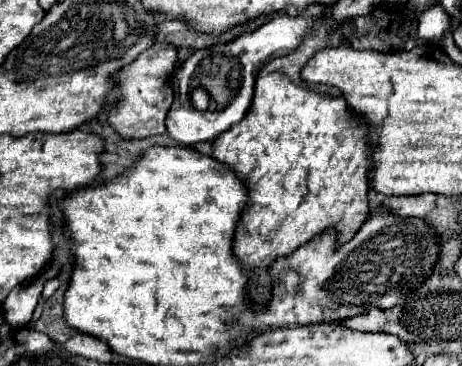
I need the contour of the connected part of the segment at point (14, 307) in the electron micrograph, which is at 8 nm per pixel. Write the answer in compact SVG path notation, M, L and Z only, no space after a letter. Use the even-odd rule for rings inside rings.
M44 272L30 286L26 286L26 288L18 286L8 294L8 298L4 300L2 306L4 306L6 320L8 320L10 326L22 328L32 320L34 308L38 304L38 296L40 296L46 280L50 280L55 276L53 272Z

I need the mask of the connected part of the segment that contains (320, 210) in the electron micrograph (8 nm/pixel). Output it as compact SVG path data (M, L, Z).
M270 64L260 70L246 118L214 140L212 154L212 158L230 164L248 186L250 200L234 236L234 254L246 270L252 272L254 290L250 290L250 298L254 298L254 302L266 302L266 286L270 280L262 274L276 256L292 254L300 244L330 226L340 232L340 242L346 242L368 218L370 172L374 168L372 156L376 152L376 146L370 144L368 138L370 130L368 122L362 122L362 116L348 106L342 94L334 96L302 88L282 70L272 70Z

